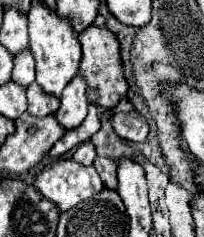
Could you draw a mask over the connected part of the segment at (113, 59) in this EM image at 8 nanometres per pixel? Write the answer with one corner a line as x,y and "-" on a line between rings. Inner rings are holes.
90,25
78,35
78,41
82,45
82,63
80,63
80,75
86,79
86,95
90,105
98,105
102,109
112,109
120,99
128,93
128,83
124,79
122,63
120,63
120,45
112,31
106,27
94,27

